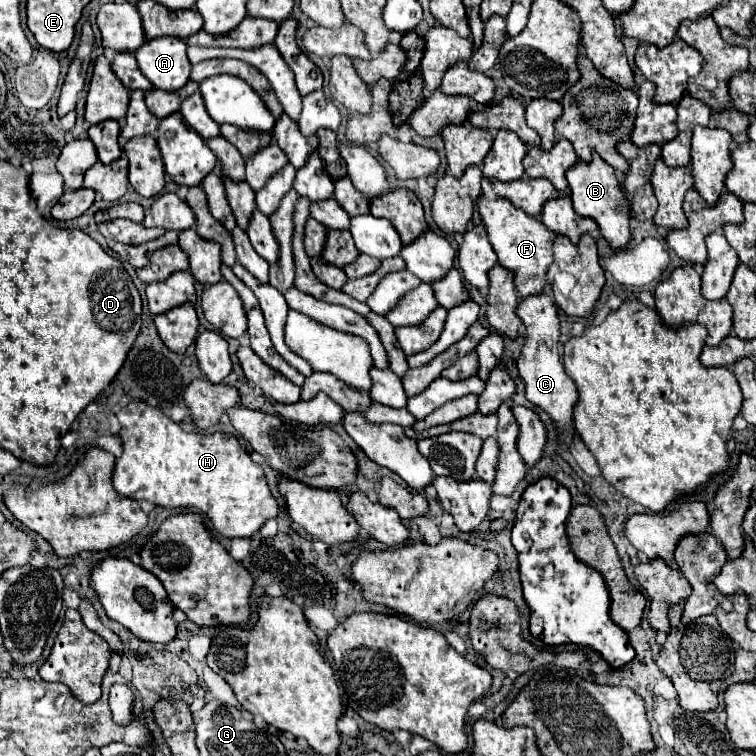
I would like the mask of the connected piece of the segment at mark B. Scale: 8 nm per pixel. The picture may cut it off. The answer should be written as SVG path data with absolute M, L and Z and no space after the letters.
M593 156L591 162L583 162L579 160L577 166L569 168L567 172L567 182L569 182L569 190L571 190L571 200L573 200L573 208L581 214L581 216L589 216L599 224L601 236L613 246L625 246L631 238L631 216L629 216L629 204L625 200L625 194L619 186L619 180L615 176L615 170L605 164L605 160L601 160L599 156Z

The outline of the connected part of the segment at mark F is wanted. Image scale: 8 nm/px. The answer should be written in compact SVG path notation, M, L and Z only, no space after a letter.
M487 196L477 198L477 210L481 214L481 220L485 224L489 242L499 258L499 264L515 272L515 288L521 296L537 294L543 292L547 286L545 272L549 264L553 262L553 252L551 252L551 240L553 234L545 228L545 224L539 218L531 218L529 214L521 212L509 200L505 198L493 198L489 200Z

